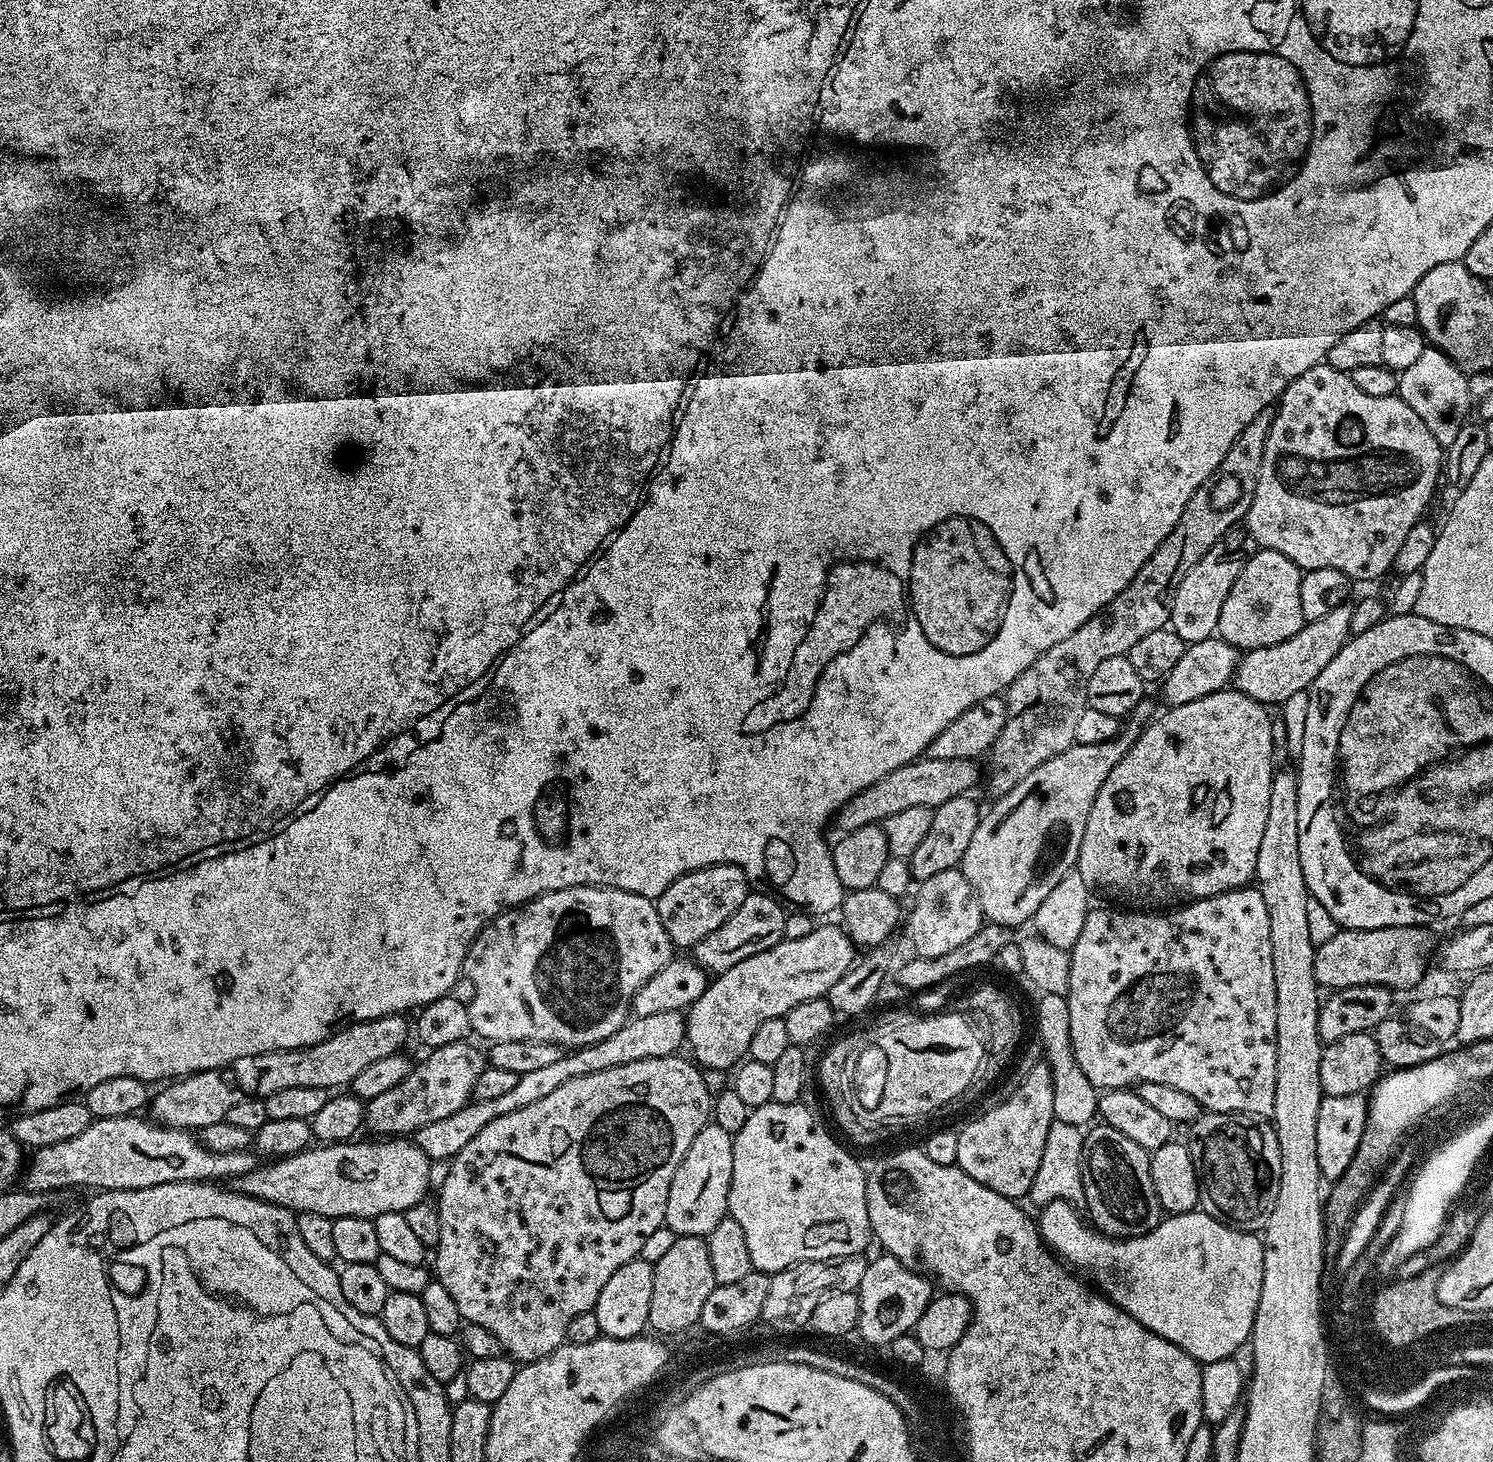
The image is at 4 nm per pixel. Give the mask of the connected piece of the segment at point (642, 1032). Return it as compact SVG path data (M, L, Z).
M667 1012L666 1014L649 1014L646 1018L632 1016L621 1028L614 1030L610 1038L602 1038L602 1042L587 1044L581 1048L565 1051L558 1062L553 1062L542 1069L533 1070L527 1074L516 1077L514 1086L508 1093L499 1098L489 1100L473 1099L462 1106L462 1110L454 1110L454 1114L441 1118L439 1122L430 1122L430 1126L422 1126L414 1134L414 1143L428 1155L433 1162L451 1161L453 1156L458 1155L462 1146L482 1130L494 1118L502 1118L502 1114L514 1114L514 1110L522 1110L522 1106L531 1106L533 1102L539 1102L570 1082L570 1078L586 1078L586 1074L598 1074L601 1070L610 1070L614 1066L626 1066L630 1062L642 1062L646 1058L662 1058L681 1051L686 1040L686 1020L681 1013Z

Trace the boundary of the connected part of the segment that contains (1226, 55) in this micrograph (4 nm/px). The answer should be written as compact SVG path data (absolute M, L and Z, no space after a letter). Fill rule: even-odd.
M1224 48L1224 52L1212 52L1196 68L1196 76L1192 76L1192 88L1188 88L1188 100L1184 100L1184 136L1188 136L1188 148L1192 148L1204 180L1220 196L1240 200L1240 204L1272 200L1284 188L1292 188L1304 176L1308 160L1312 160L1312 144L1316 144L1316 100L1312 100L1308 76L1302 76L1300 64L1292 56L1284 56L1280 48ZM1192 120L1204 132L1204 140L1196 148L1192 148Z

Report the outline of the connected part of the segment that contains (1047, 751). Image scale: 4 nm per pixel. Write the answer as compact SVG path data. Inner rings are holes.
M1192 496L1190 502L1182 510L1174 530L1166 534L1166 538L1150 554L1150 558L1134 574L1134 578L1107 604L1101 612L1093 614L1089 620L1082 622L1070 638L1062 638L1062 642L1054 642L1050 650L1046 650L1006 690L1008 717L1006 726L1002 726L1002 734L994 742L990 759L992 773L987 773L986 784L999 798L1030 770L1038 770L1042 762L1062 754L1062 750L1071 748L1076 743L1074 729L1082 710L1088 708L1086 686L1090 686L1090 677L1094 669L1106 658L1127 656L1130 646L1139 642L1146 634L1165 627L1172 614L1172 599L1190 566L1214 546L1228 533L1229 528L1239 525L1245 519L1240 512L1224 512L1224 516L1216 516L1216 512L1200 512L1200 496Z

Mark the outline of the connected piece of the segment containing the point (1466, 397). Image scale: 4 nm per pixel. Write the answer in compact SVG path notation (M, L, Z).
M1428 346L1419 356L1418 362L1406 366L1406 370L1399 373L1399 378L1400 400L1406 402L1406 406L1410 406L1414 414L1418 414L1418 418L1422 418L1426 430L1434 434L1434 442L1438 442L1441 449L1446 450L1450 442L1454 442L1458 430L1469 423L1474 408L1474 399L1468 389L1468 376L1464 369L1459 368L1442 350Z

